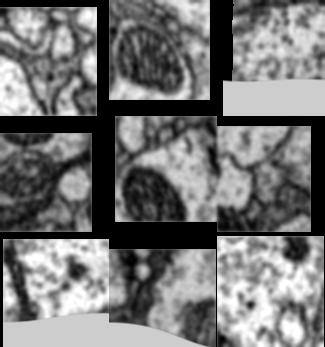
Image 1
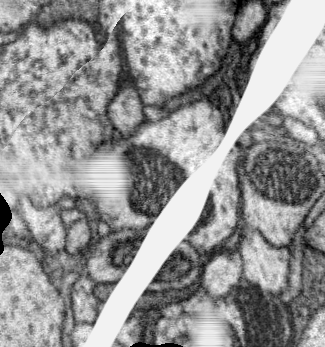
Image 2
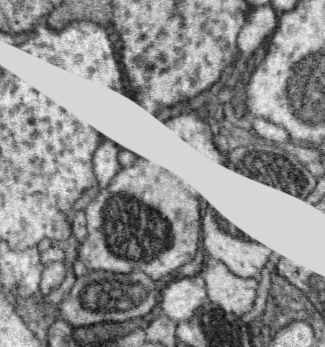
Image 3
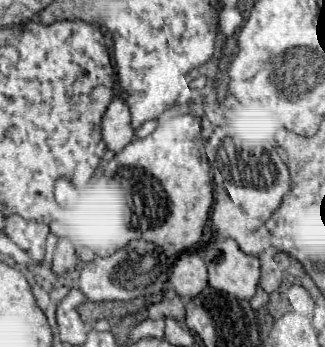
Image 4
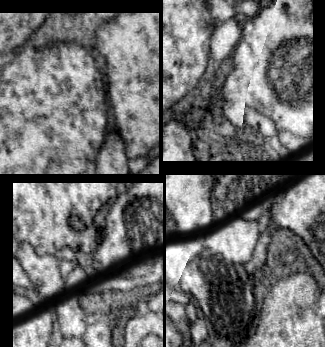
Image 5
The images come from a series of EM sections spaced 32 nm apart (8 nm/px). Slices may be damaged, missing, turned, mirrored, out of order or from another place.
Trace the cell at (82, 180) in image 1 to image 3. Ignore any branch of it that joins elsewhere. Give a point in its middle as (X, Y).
(182, 297)

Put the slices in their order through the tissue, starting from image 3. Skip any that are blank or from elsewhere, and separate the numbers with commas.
3, 2, 5, 4, 1

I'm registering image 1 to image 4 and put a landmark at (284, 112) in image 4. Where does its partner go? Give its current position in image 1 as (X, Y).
(189, 11)

